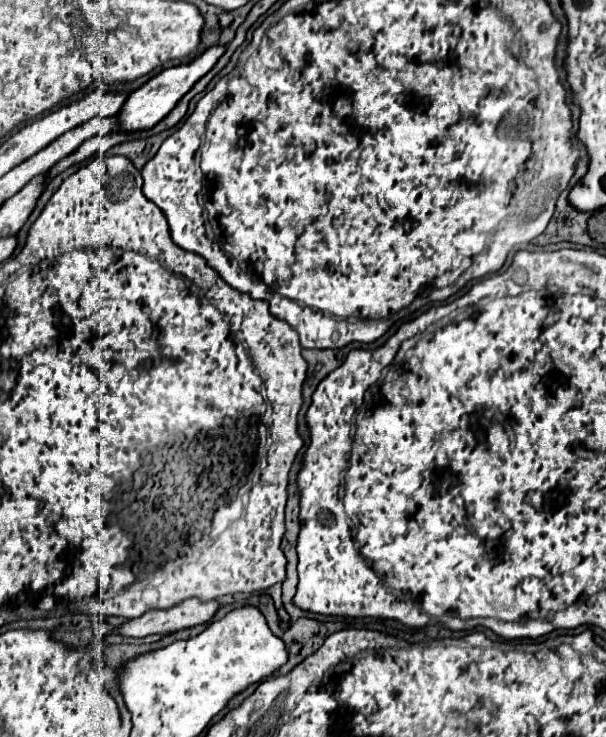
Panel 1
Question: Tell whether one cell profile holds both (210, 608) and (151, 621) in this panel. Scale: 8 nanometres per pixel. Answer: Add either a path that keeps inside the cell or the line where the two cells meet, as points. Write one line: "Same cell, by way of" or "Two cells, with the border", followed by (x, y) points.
Same cell, by way of (160, 628)

